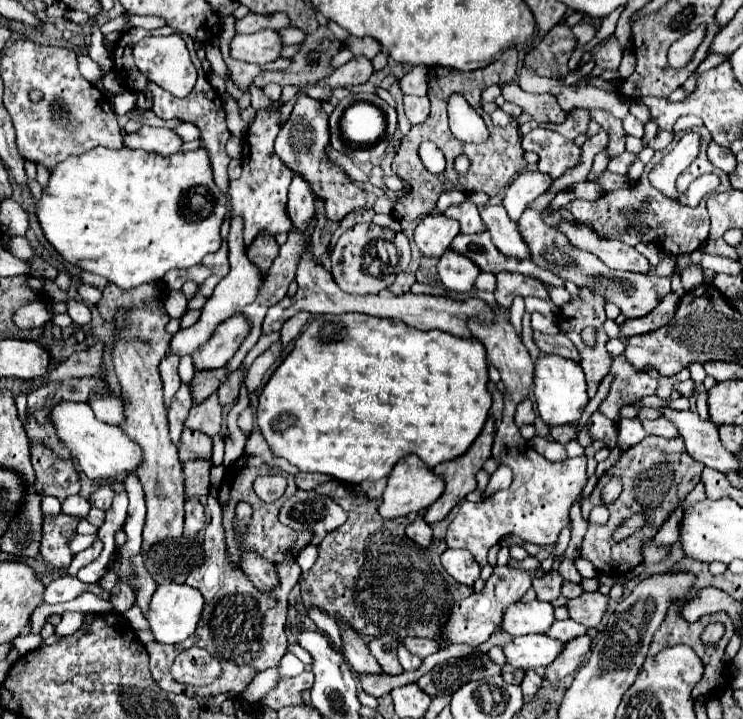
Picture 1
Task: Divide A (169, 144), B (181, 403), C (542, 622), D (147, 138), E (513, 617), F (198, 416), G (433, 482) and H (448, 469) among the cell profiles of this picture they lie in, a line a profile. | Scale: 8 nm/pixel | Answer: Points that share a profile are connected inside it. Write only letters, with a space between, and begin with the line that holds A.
A D
B
C E
F
G
H

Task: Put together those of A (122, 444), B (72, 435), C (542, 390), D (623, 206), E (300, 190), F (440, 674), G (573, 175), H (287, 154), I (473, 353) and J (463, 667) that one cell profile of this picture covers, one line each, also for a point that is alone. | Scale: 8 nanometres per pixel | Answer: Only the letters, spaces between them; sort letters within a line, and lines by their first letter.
A B
C
D
E
F J
G
H
I

